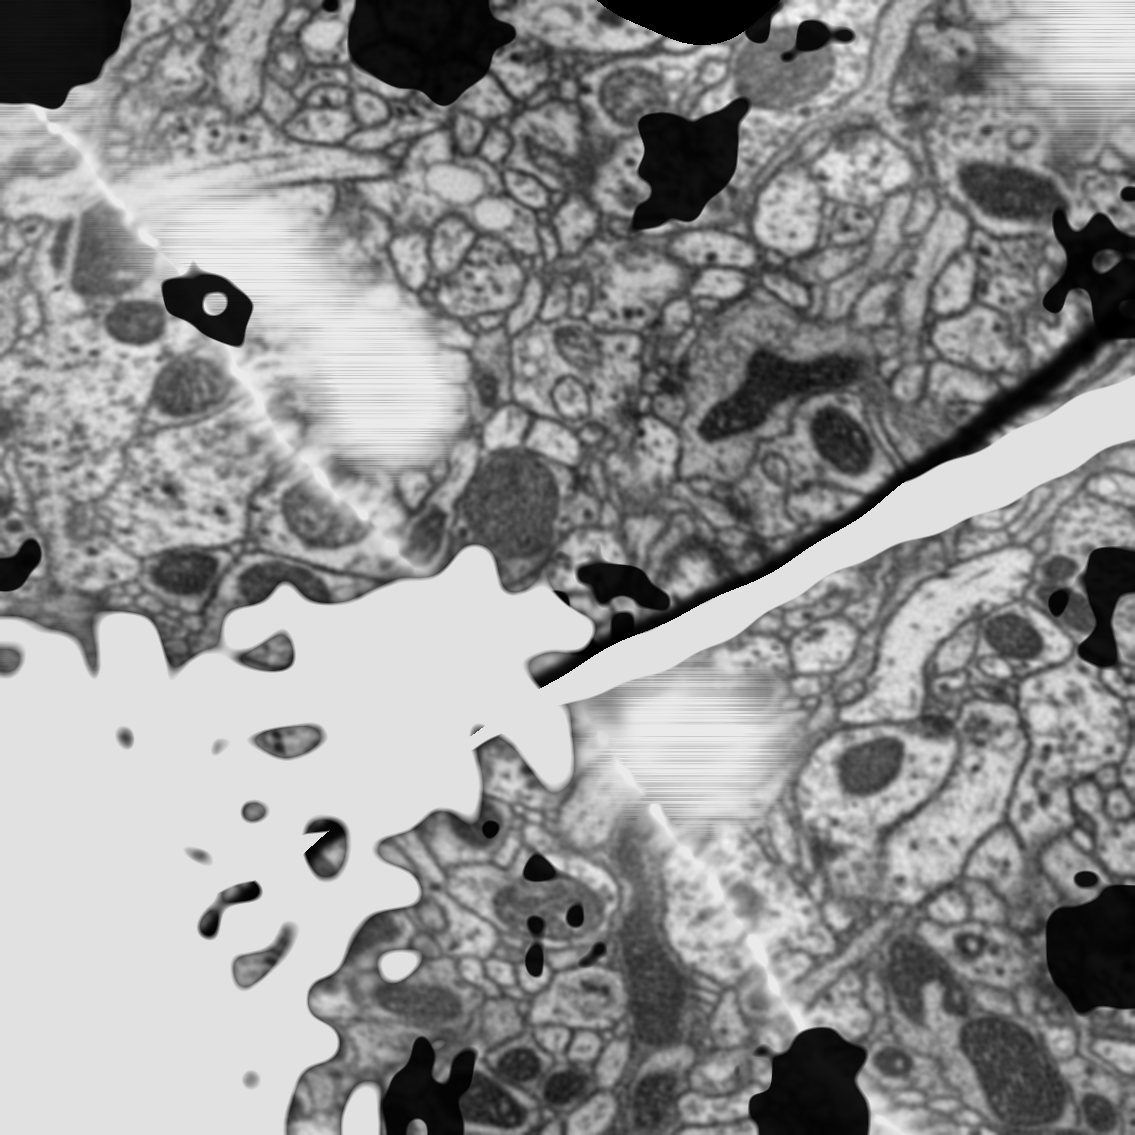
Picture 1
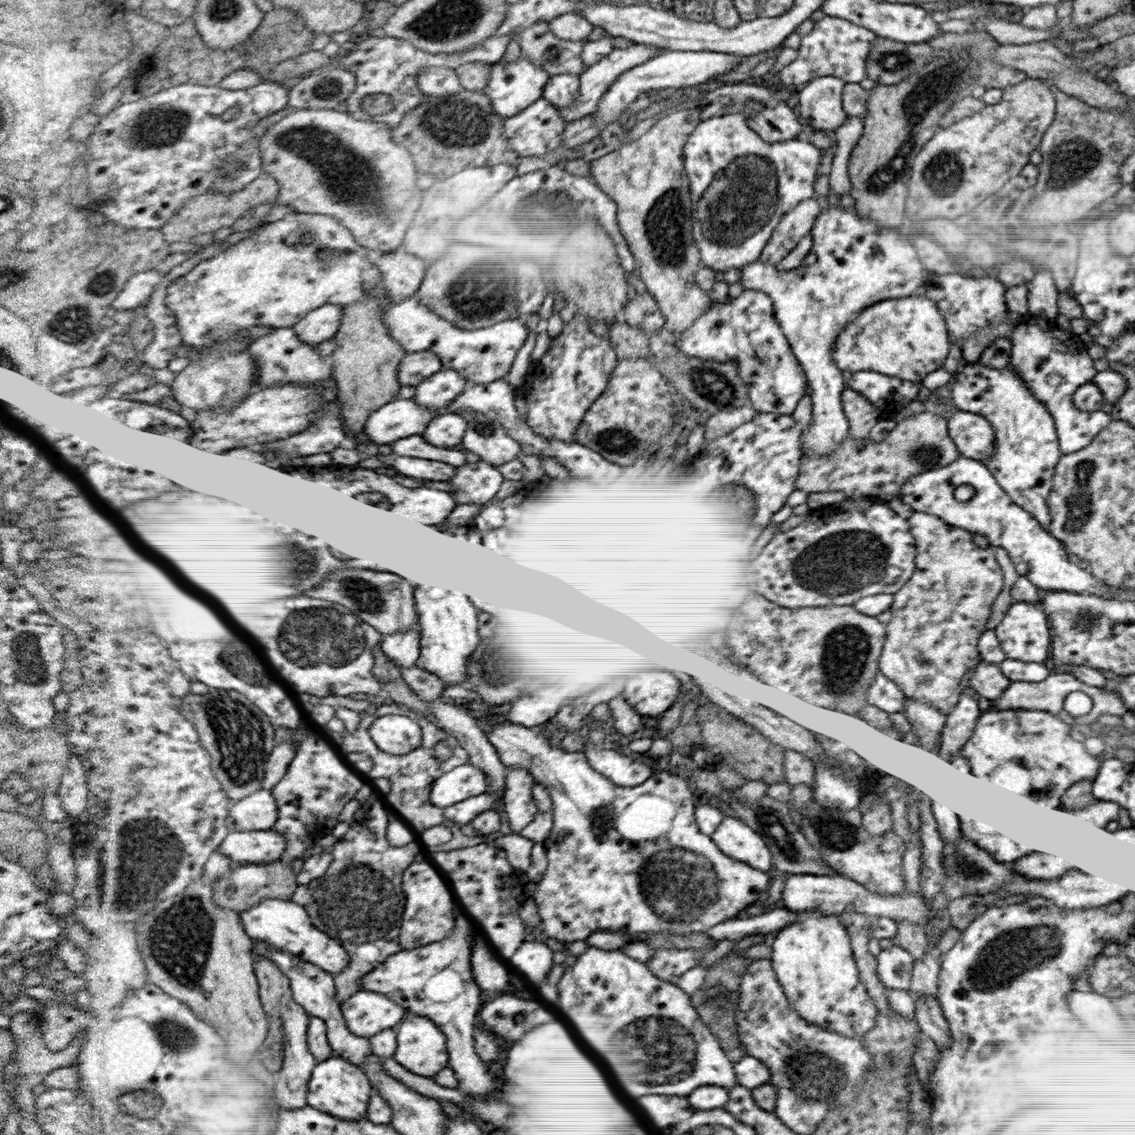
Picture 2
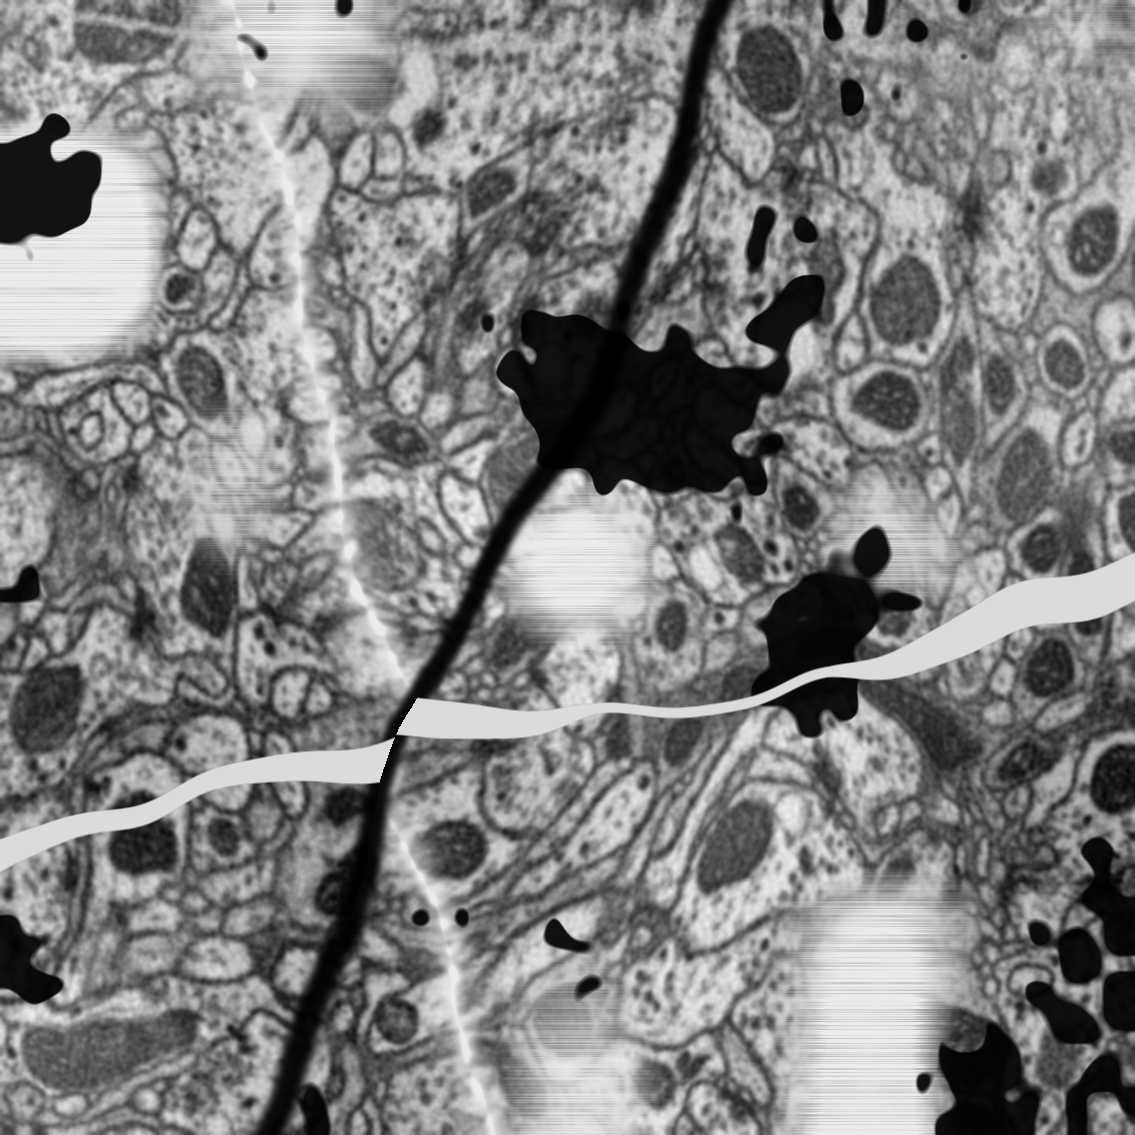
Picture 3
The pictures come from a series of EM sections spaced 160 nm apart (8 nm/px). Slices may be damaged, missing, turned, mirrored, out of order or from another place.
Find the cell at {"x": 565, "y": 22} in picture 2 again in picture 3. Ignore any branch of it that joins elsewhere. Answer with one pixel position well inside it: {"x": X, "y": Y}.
{"x": 1001, "y": 683}

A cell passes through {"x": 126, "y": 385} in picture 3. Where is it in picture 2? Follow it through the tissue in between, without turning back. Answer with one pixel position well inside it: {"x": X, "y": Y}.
{"x": 510, "y": 1018}

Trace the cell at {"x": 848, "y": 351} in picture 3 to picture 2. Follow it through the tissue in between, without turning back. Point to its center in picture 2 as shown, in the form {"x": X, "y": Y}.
{"x": 316, "y": 326}

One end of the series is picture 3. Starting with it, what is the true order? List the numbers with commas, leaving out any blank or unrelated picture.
3, 1, 2

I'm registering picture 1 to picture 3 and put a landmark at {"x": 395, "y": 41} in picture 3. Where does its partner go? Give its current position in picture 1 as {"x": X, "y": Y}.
{"x": 58, "y": 281}

